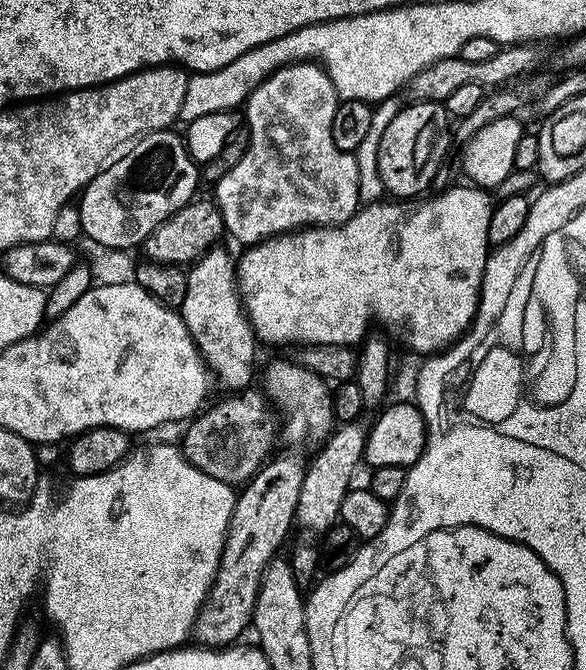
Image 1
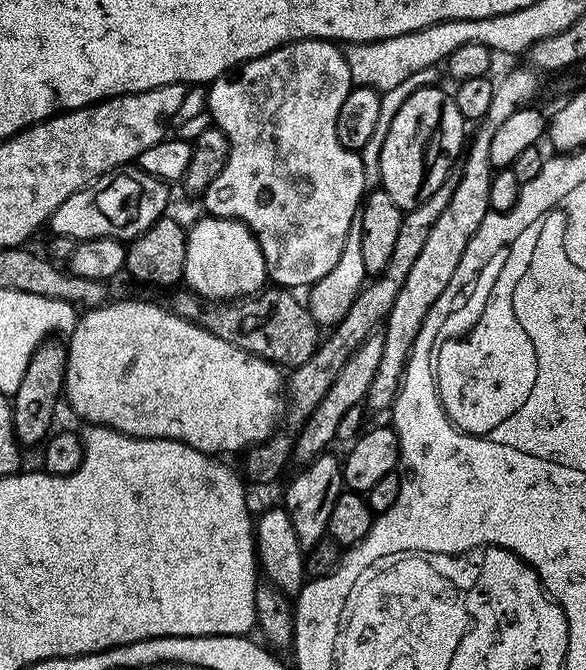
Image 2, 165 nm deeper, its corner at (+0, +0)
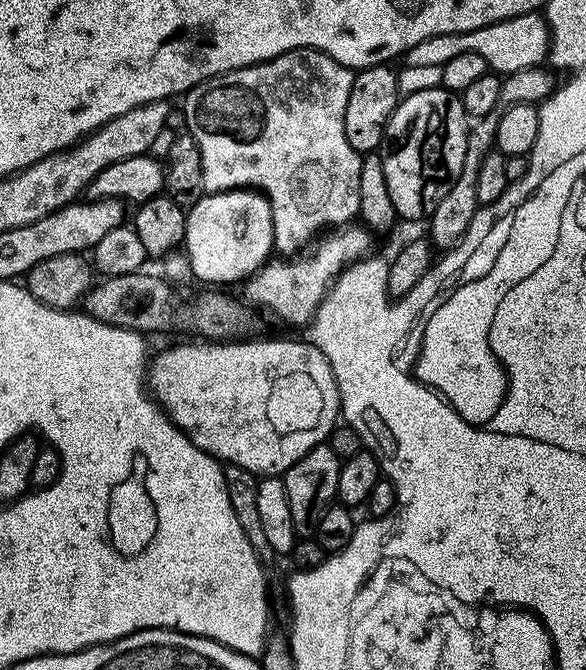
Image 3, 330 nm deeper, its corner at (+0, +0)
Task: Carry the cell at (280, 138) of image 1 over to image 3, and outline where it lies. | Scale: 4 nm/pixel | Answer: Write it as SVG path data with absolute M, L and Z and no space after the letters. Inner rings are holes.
M295 48L272 60L263 60L261 64L251 64L245 68L235 68L223 72L220 76L211 76L201 84L196 84L186 93L183 93L182 111L188 127L187 135L198 142L198 150L202 154L202 182L205 193L228 192L231 188L250 188L262 192L270 202L272 211L272 247L281 257L287 258L303 253L325 230L341 227L355 221L358 216L358 174L360 173L361 153L346 142L346 101L350 99L353 69L334 62L326 53L317 48Z

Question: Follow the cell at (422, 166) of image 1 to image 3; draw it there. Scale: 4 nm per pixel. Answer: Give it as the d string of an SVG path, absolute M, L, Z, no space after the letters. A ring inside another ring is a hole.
M443 86L435 87L420 88L409 96L407 93L396 105L394 114L386 126L384 135L386 147L382 152L386 170L386 187L390 189L390 199L394 201L394 210L401 221L427 221L438 206L438 202L442 202L442 198L450 194L450 186L458 182L458 174L462 174L466 162L470 118L464 113L464 107L457 93L450 92Z

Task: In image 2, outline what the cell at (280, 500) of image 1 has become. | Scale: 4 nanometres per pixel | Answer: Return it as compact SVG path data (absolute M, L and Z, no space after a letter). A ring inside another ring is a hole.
M383 331L372 332L370 338L366 338L366 342L362 342L362 346L358 346L358 350L354 350L354 354L346 362L346 366L342 366L338 378L334 378L334 386L330 386L330 390L326 390L326 398L322 398L322 402L312 411L308 421L298 429L298 435L294 440L294 460L297 460L297 465L309 464L312 459L325 451L329 447L328 443L336 440L338 426L342 422L342 414L346 414L346 410L350 410L350 406L365 403L370 382L374 378L374 373L378 370L378 362L382 358L383 345Z

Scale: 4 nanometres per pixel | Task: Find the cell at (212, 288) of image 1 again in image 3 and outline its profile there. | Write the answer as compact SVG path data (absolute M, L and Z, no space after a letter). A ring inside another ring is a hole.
M231 188L228 192L209 192L201 196L193 208L187 209L186 234L183 251L187 253L192 275L196 280L205 280L208 286L228 286L235 280L247 281L259 268L264 267L273 255L272 211L270 202L262 192L250 188Z

